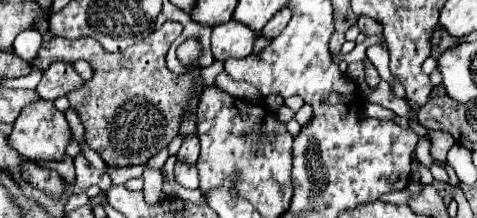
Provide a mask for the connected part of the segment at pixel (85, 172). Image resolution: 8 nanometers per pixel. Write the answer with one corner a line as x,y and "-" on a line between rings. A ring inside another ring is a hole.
82,152
74,158
74,166
76,181
73,194
85,193
87,188
92,185
97,185
102,191
106,191
111,187
112,180
110,176
90,166

